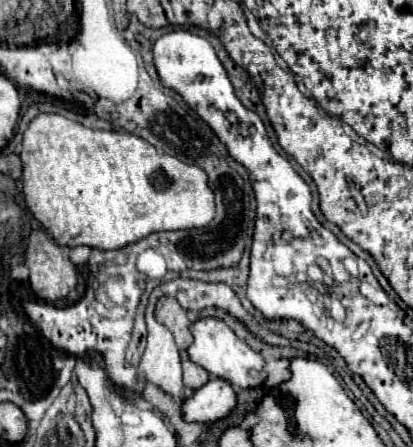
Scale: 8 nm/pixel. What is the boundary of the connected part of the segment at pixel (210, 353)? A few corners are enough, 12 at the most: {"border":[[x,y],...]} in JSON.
{"border":[[223,319],[191,325],[193,363],[233,387],[265,383],[263,357]]}

